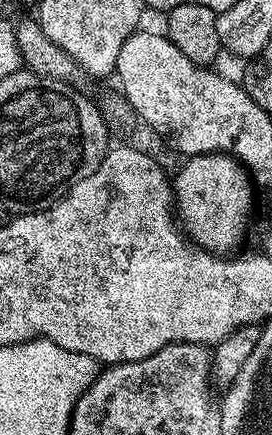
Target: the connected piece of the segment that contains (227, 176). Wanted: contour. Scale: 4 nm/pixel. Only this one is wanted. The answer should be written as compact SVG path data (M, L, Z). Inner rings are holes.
M225 152L192 156L185 163L178 177L175 175L172 180L176 216L185 235L208 252L233 253L246 232L250 207L254 204L251 177L233 156Z

